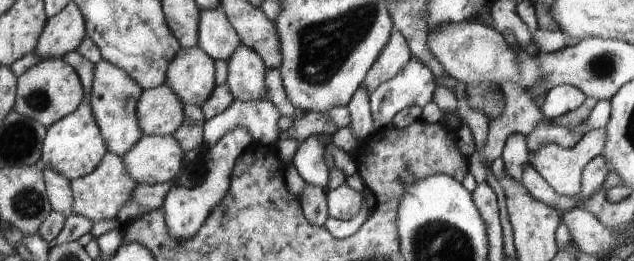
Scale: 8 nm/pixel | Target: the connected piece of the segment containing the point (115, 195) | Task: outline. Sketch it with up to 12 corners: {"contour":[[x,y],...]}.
{"contour":[[107,151],[91,174],[71,181],[71,213],[115,220],[133,182]]}

